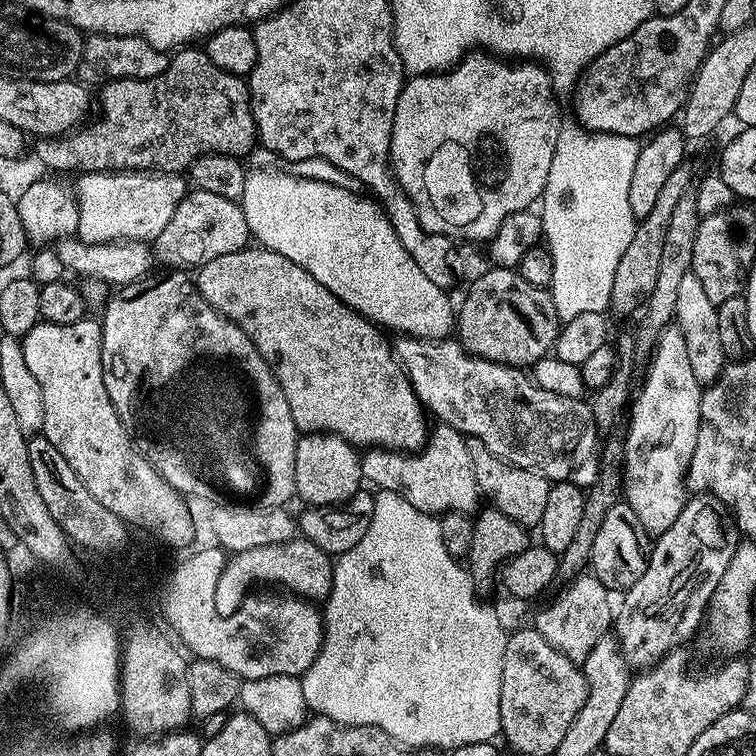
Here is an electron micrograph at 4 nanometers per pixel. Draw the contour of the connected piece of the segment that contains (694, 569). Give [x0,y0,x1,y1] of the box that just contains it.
[614,494,738,669]

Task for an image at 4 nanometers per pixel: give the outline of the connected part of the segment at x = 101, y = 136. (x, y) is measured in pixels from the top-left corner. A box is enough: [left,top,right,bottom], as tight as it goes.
[35,47,258,174]

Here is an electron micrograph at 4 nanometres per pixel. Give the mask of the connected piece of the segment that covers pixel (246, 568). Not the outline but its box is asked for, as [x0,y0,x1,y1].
[214,538,333,616]

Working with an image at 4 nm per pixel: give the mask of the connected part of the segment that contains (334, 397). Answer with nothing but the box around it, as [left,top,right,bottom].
[194,246,430,454]

